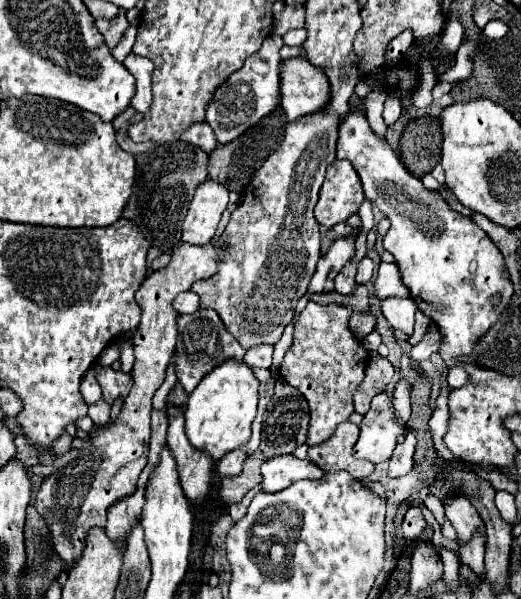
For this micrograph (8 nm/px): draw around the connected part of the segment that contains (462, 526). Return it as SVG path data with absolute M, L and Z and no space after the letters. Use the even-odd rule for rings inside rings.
M445 496L443 506L445 506L445 516L453 524L461 540L469 540L475 528L485 532L483 520L475 512L473 504L469 500L463 500L463 496Z

